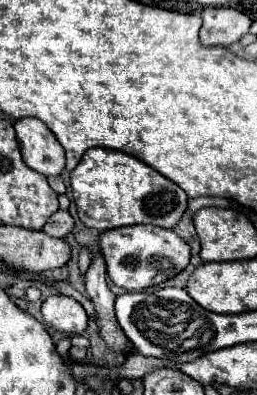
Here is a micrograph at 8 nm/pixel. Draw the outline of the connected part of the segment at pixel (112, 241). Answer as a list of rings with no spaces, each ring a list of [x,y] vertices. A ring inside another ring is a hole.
[[[133,225],[123,229],[105,231],[99,237],[99,251],[107,265],[109,279],[127,289],[127,291],[143,291],[151,285],[159,285],[171,277],[175,277],[189,263],[189,245],[169,229],[157,225]]]

